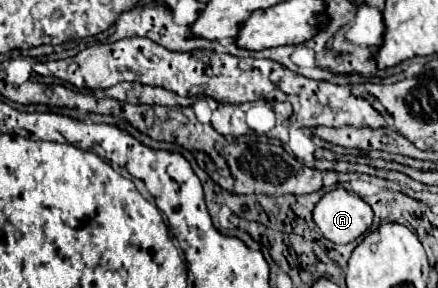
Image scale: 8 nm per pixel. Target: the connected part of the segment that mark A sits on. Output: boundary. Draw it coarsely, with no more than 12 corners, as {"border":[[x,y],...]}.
{"border":[[337,187],[313,211],[323,237],[353,243],[373,223],[359,195]]}

